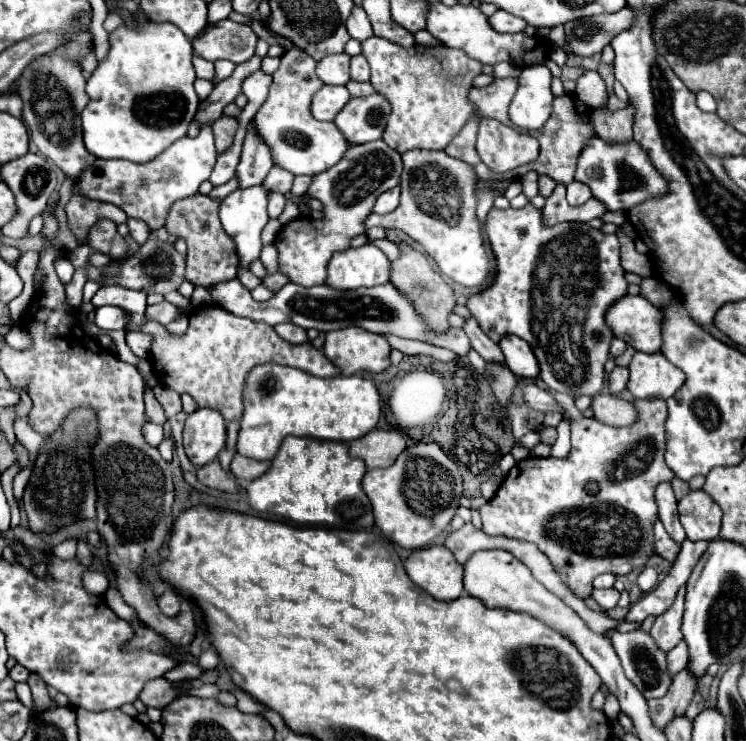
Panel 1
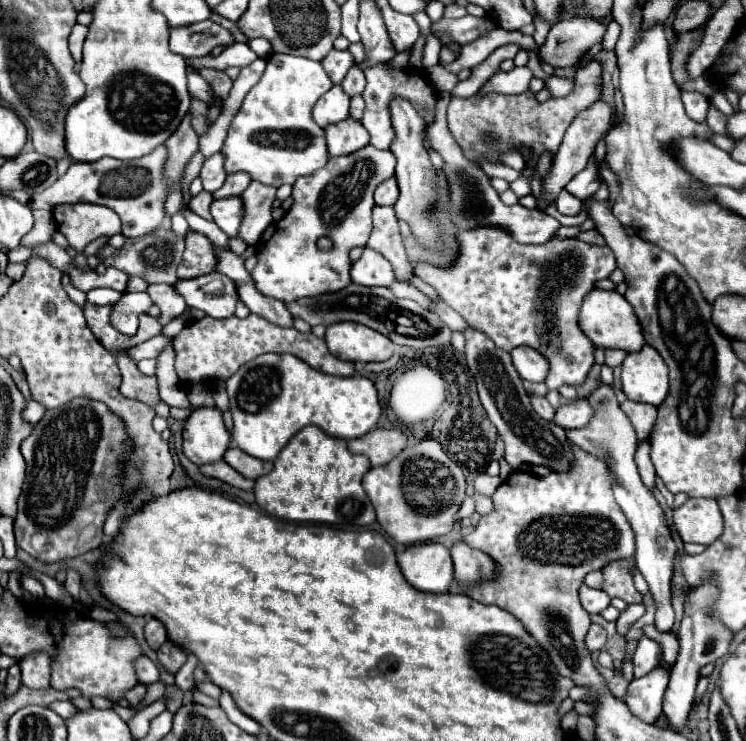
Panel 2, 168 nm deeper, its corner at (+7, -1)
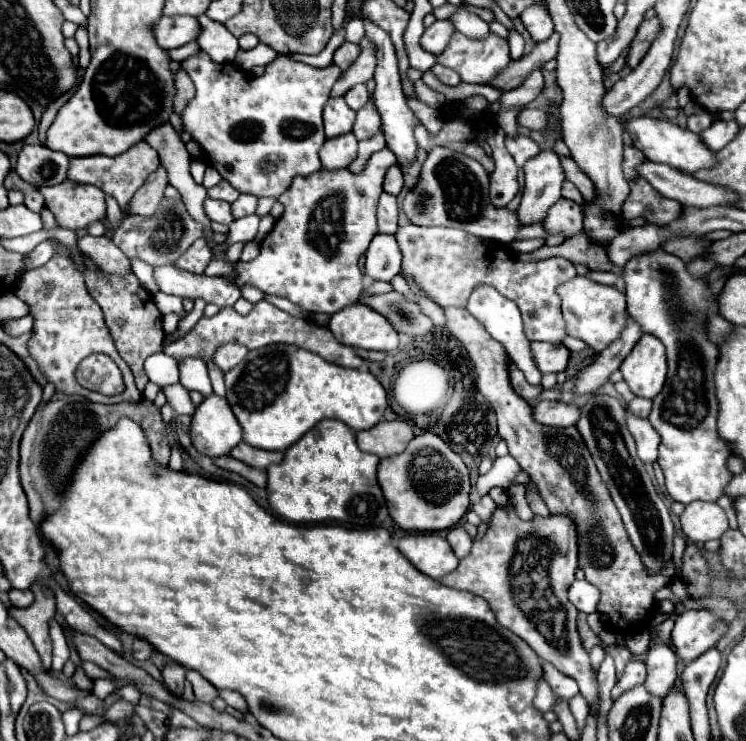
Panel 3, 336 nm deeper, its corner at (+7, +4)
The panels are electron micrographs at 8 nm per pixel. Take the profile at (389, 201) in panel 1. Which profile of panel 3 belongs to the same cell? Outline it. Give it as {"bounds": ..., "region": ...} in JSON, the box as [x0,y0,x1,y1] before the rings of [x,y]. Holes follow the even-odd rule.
{"bounds":[384,164,404,196],"region":[[[398,164],[390,166],[388,172],[386,172],[386,176],[384,176],[384,192],[392,194],[392,196],[398,196],[400,190],[402,190],[402,184],[404,182],[402,182],[402,170],[400,170],[400,166]]]}

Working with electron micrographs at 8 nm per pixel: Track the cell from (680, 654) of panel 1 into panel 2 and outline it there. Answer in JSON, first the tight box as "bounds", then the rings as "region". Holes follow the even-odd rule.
{"bounds":[624,667,668,725],"region":[[[656,667],[642,679],[630,681],[624,695],[624,703],[628,705],[632,715],[636,715],[648,725],[654,725],[662,713],[662,697],[666,687],[668,687],[668,673]]]}

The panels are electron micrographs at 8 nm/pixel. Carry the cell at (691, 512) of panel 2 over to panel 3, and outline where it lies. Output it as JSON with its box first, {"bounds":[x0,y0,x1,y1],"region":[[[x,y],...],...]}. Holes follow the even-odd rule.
{"bounds":[680,500,728,544],"region":[[[696,500],[682,512],[680,526],[692,542],[700,544],[706,540],[718,540],[728,528],[728,518],[716,502]]]}

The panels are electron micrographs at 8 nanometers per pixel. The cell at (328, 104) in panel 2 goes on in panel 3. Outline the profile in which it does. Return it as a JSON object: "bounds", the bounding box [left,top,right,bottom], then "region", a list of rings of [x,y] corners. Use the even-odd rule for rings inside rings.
{"bounds":[324,96,356,138],"region":[[[342,96],[328,98],[328,104],[324,106],[324,128],[326,128],[326,138],[340,136],[352,130],[356,112],[344,104]]]}

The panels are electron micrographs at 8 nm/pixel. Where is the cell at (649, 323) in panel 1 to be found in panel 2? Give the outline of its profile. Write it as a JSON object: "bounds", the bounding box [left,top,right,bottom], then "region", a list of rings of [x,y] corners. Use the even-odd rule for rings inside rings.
{"bounds":[578,289,646,353],"region":[[[592,289],[582,301],[582,307],[578,313],[578,325],[580,325],[582,333],[594,343],[594,347],[622,349],[626,353],[632,353],[632,351],[642,349],[642,345],[646,343],[642,327],[638,323],[638,317],[634,315],[630,303],[616,291]]]}

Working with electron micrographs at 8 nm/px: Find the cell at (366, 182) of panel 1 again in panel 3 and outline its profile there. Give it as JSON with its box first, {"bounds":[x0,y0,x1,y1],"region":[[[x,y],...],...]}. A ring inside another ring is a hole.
{"bounds":[238,148,396,314],"region":[[[388,148],[374,152],[364,166],[364,172],[350,172],[348,168],[340,168],[336,172],[324,172],[324,168],[312,172],[312,176],[294,176],[290,188],[278,198],[284,206],[284,214],[276,220],[274,228],[268,236],[260,242],[260,254],[252,262],[238,262],[238,282],[250,284],[264,294],[274,294],[288,298],[290,302],[298,304],[306,312],[326,312],[334,314],[350,304],[354,304],[364,286],[362,286],[362,272],[358,268],[358,256],[366,252],[372,236],[378,234],[376,226],[376,206],[378,198],[384,192],[382,180],[386,170],[396,164],[396,154]]]}

